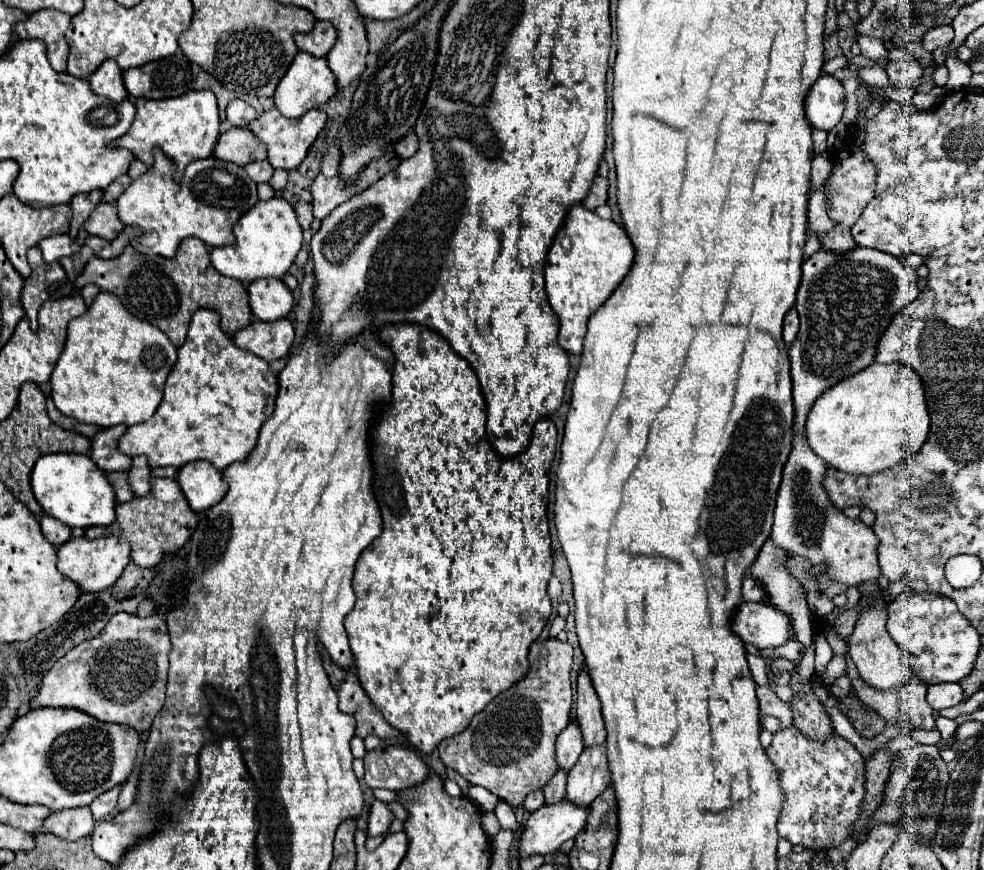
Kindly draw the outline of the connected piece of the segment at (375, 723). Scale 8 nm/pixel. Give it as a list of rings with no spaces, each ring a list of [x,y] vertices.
[[[323,656],[323,664],[325,664],[325,670],[333,684],[333,690],[337,690],[339,710],[351,712],[357,720],[357,730],[355,730],[357,736],[365,738],[367,734],[375,734],[381,740],[391,740],[391,738],[399,736],[399,732],[395,728],[391,728],[385,722],[385,718],[377,712],[377,708],[371,704],[371,700],[359,686],[355,672],[337,668],[329,656]]]

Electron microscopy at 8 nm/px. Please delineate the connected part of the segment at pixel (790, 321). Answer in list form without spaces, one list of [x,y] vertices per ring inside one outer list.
[[[791,308],[785,316],[785,324],[783,324],[783,340],[785,340],[785,346],[791,346],[791,342],[795,340],[799,332],[799,316],[797,316],[797,310]]]

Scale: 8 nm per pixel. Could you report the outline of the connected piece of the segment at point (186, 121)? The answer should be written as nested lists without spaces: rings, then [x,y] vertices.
[[[191,90],[179,98],[167,98],[167,100],[149,100],[139,98],[135,100],[137,116],[135,122],[123,138],[111,142],[111,148],[127,148],[131,150],[137,160],[151,166],[153,164],[153,148],[159,146],[167,156],[171,156],[177,164],[175,180],[179,182],[183,178],[183,172],[189,162],[209,158],[213,156],[213,148],[219,140],[219,110],[217,100],[211,90]]]

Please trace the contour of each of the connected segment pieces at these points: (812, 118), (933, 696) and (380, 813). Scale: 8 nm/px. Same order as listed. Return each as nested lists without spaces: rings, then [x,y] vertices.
[[[821,76],[805,96],[805,116],[813,128],[833,130],[845,110],[845,90],[835,76]]]
[[[941,682],[939,686],[929,686],[927,700],[939,712],[943,708],[951,708],[961,702],[963,688],[957,682]]]
[[[375,800],[369,812],[369,836],[379,836],[385,834],[393,822],[393,812],[389,810],[387,802]]]

